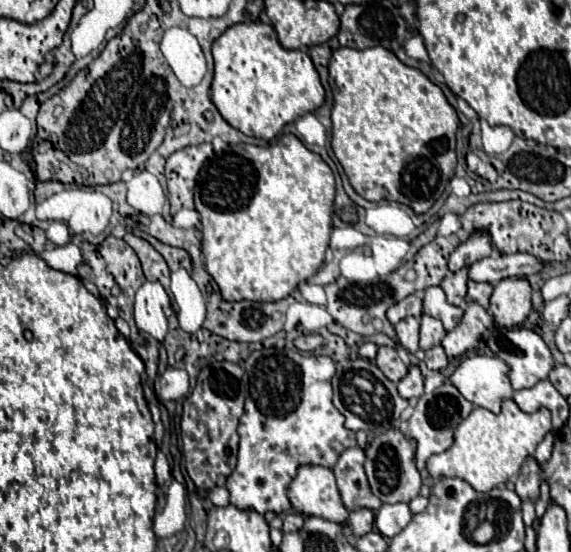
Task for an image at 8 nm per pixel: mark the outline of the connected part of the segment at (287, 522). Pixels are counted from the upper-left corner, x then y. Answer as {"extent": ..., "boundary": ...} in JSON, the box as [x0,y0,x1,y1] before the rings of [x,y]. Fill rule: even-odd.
{"extent":[282,513,304,533],"boundary":[[[288,513],[288,515],[284,515],[284,527],[282,527],[282,531],[284,533],[288,533],[288,531],[300,531],[302,525],[304,525],[304,517],[302,515]]]}

